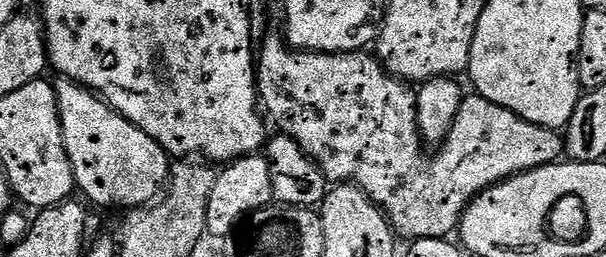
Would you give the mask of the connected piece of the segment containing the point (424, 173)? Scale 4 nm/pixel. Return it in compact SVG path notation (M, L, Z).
M269 31L263 37L262 43L258 48L258 59L256 60L256 91L258 93L259 103L262 105L263 111L277 124L279 131L285 136L294 138L298 142L298 146L302 146L302 150L312 161L322 170L322 174L333 185L337 184L355 184L361 188L379 208L384 211L388 217L389 224L392 225L397 237L403 238L405 241L425 240L426 238L434 238L442 240L451 237L453 233L459 229L460 219L464 216L466 209L472 205L475 196L480 196L485 190L491 188L494 184L500 184L503 180L508 180L512 176L521 176L523 172L533 172L536 168L541 168L547 164L555 164L561 159L562 153L565 151L563 135L555 128L547 128L546 126L538 126L534 122L526 122L526 118L518 118L518 114L514 114L510 110L506 110L502 106L498 106L494 102L490 102L486 98L475 94L465 95L462 106L458 110L458 118L454 118L454 126L450 126L450 134L445 138L443 144L435 149L433 156L427 156L425 145L420 138L420 127L418 126L418 114L416 113L416 92L413 91L405 81L400 77L392 75L375 55L371 56L371 51L361 50L359 52L306 52L291 48L287 39L279 31Z

